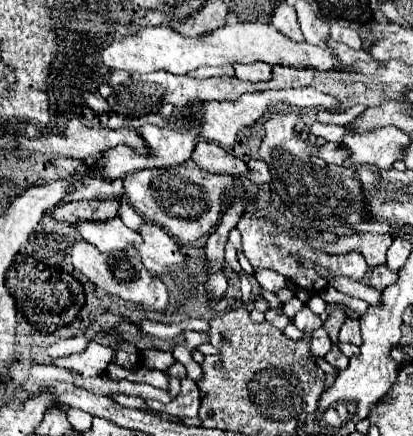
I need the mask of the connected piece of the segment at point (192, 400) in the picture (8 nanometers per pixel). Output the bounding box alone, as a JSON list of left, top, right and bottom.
[152,379,198,419]

